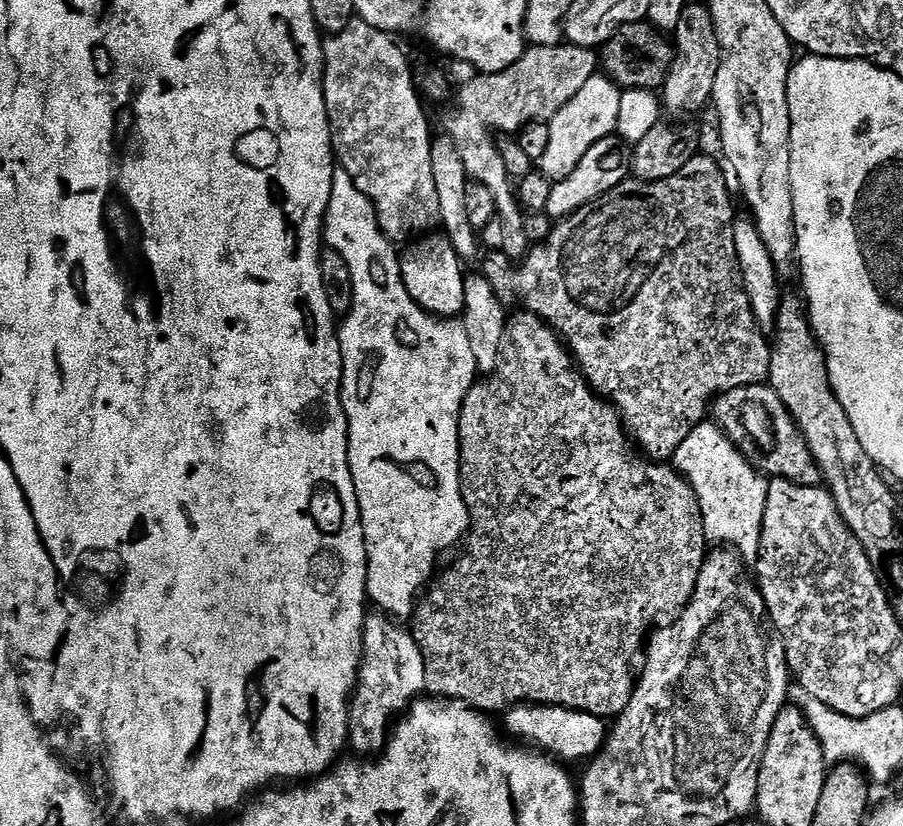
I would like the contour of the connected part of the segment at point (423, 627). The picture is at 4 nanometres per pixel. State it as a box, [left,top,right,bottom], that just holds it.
[410,310,710,718]

